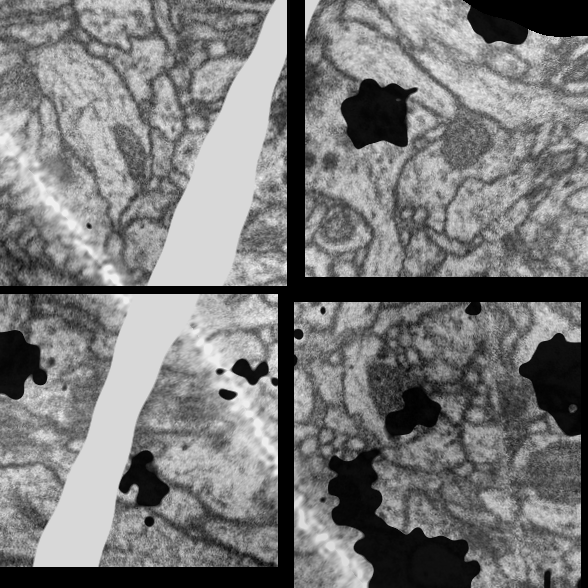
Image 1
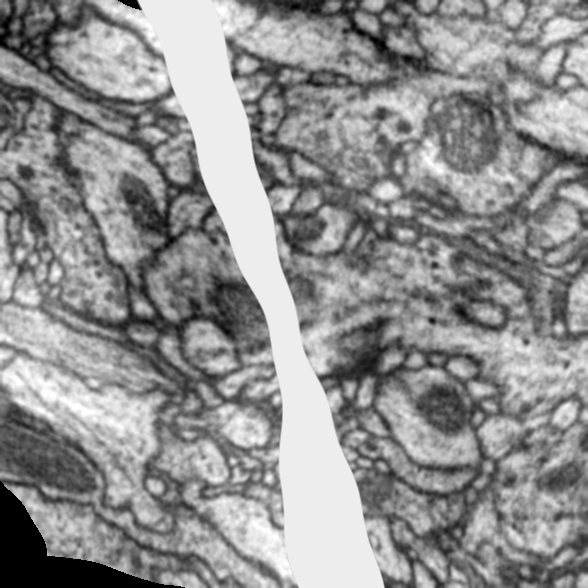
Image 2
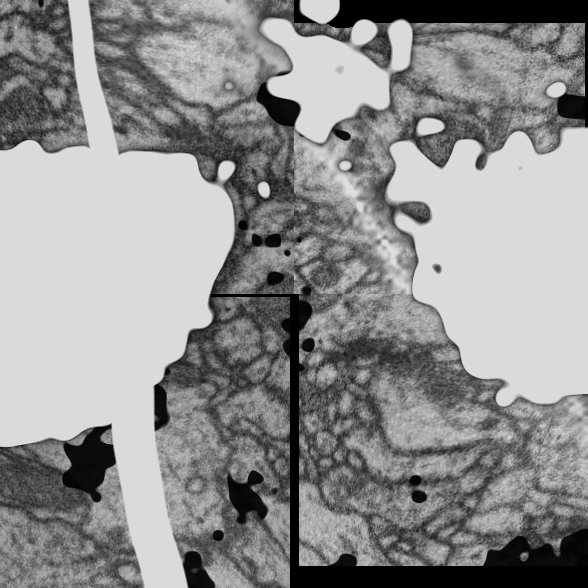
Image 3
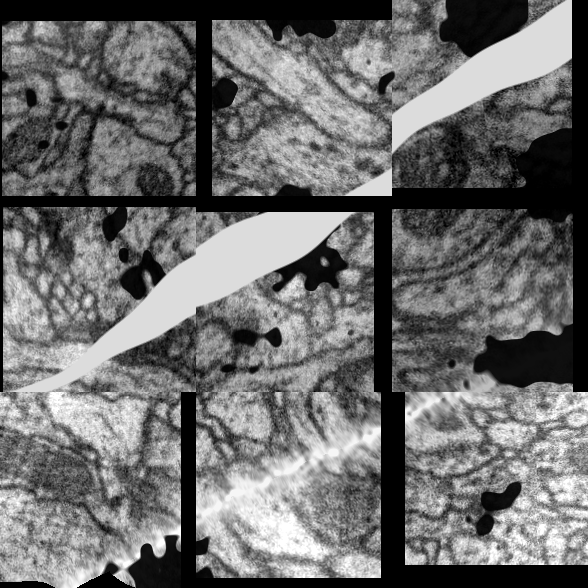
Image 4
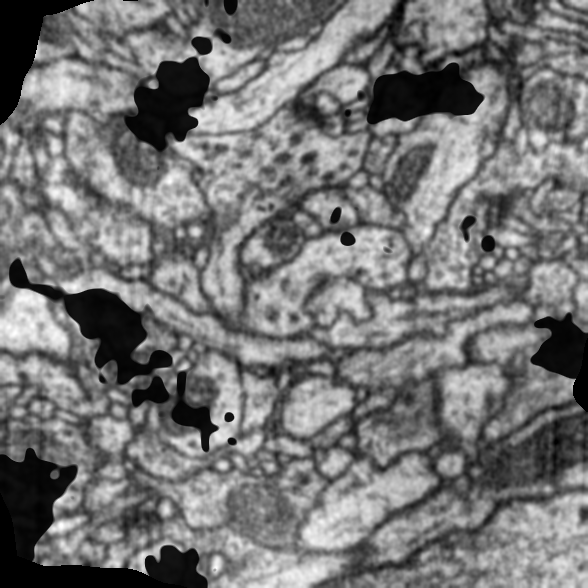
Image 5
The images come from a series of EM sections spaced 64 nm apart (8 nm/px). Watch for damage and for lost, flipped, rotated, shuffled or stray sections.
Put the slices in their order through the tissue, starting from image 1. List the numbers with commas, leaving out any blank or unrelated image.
1, 5, 4, 2, 3

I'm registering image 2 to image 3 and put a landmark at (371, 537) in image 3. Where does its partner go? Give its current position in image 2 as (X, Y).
(396, 539)

